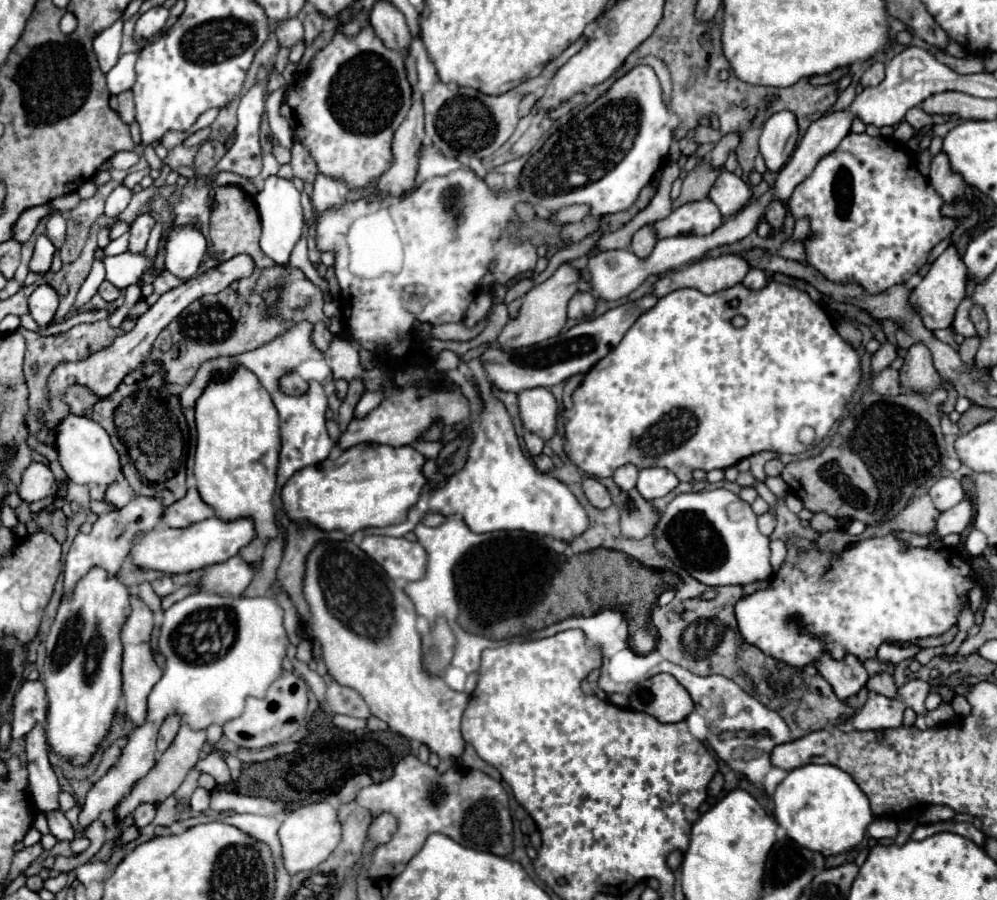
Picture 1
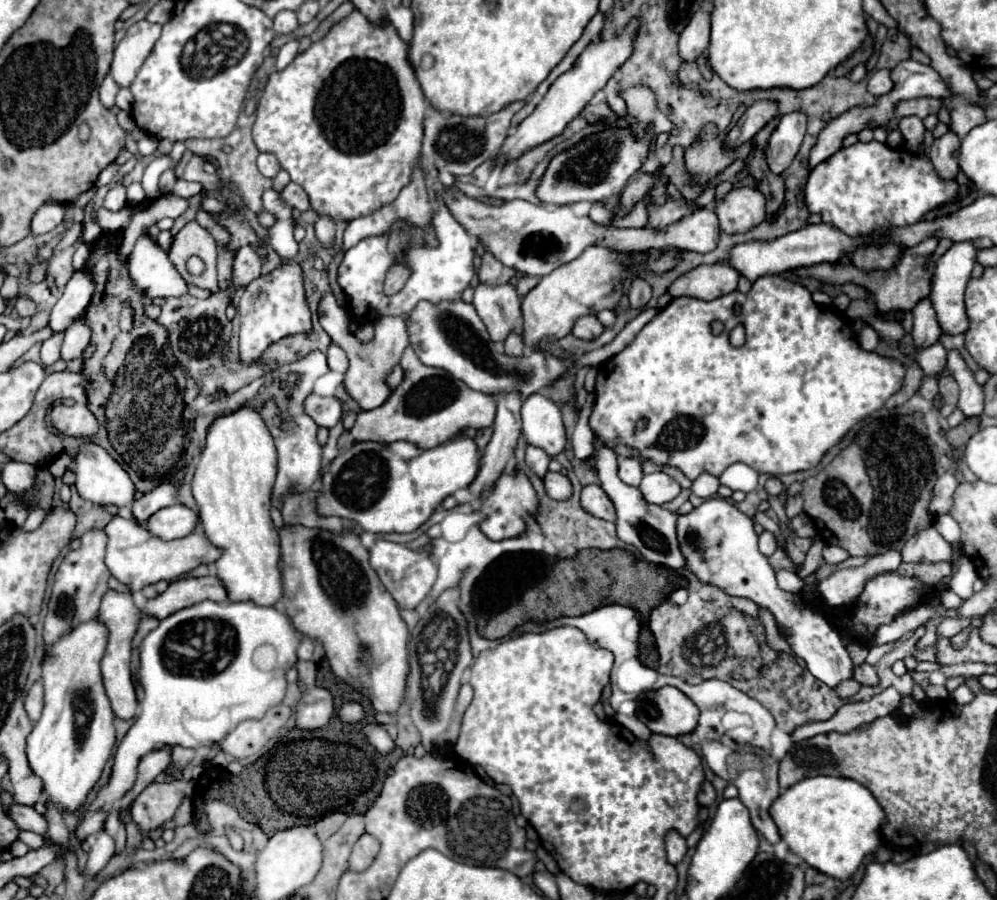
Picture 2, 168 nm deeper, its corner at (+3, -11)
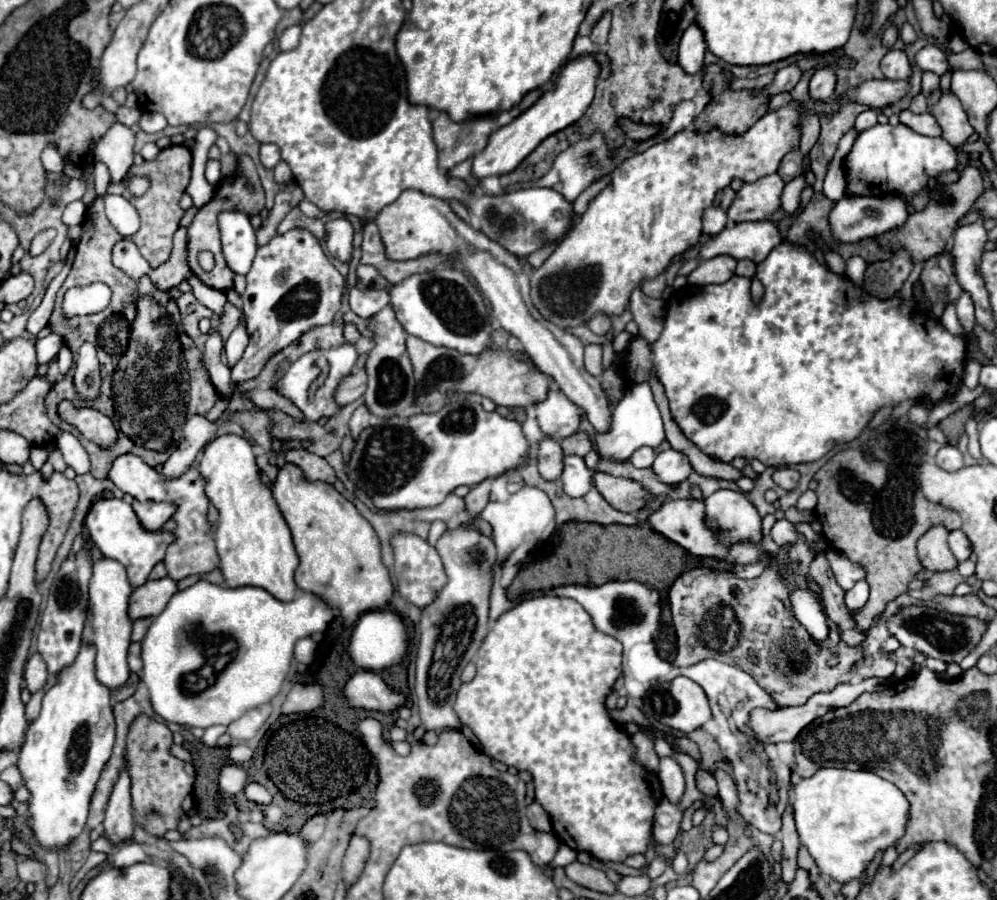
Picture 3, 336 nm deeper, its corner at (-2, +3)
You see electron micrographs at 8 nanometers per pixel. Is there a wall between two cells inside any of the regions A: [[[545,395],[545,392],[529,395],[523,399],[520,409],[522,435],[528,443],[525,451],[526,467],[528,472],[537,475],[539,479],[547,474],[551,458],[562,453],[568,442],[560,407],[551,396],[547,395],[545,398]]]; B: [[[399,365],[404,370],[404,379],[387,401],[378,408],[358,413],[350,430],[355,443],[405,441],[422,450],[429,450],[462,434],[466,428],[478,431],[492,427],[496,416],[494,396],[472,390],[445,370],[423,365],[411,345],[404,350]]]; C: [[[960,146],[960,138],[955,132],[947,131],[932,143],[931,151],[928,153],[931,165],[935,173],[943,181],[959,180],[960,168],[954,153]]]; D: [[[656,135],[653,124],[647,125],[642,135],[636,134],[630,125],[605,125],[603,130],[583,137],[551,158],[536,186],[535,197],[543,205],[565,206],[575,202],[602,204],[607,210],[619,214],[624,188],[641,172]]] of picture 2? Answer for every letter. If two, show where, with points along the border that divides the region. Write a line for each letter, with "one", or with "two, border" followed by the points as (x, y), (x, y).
A: two, border (528, 445), (540, 447), (551, 457)
B: one
C: one
D: one

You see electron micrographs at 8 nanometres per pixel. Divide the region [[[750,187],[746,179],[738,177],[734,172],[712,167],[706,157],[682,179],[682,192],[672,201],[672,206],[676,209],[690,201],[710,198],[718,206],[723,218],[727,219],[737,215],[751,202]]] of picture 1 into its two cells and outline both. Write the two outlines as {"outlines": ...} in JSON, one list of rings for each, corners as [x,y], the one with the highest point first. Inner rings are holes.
{"outlines":[[[[709,158],[701,159],[689,173],[682,179],[680,196],[672,201],[673,209],[681,207],[690,201],[707,199],[709,191],[718,178],[720,170],[710,165]]],[[[723,170],[719,172],[714,186],[709,191],[708,198],[718,206],[723,218],[731,218],[753,199],[750,187],[748,181],[743,177]]]]}

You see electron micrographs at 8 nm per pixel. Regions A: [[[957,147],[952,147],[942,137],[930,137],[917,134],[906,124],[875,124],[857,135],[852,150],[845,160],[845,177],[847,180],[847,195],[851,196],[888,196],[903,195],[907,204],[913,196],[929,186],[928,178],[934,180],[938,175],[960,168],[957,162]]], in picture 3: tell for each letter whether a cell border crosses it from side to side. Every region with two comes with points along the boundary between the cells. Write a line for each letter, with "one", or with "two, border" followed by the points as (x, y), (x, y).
A: one

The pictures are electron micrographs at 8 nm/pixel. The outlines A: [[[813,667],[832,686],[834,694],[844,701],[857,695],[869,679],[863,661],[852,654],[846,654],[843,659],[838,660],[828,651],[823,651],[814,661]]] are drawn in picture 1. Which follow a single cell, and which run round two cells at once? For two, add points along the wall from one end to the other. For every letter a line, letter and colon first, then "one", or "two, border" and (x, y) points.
A: one

